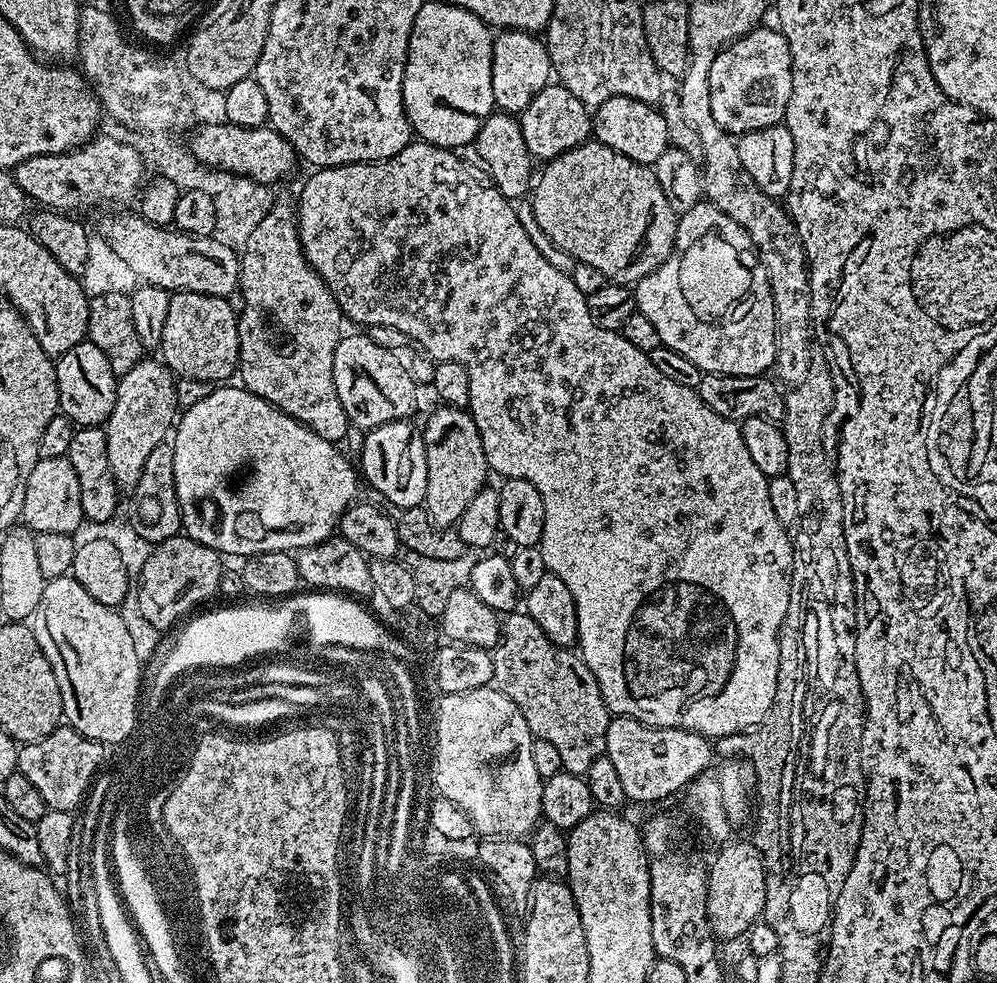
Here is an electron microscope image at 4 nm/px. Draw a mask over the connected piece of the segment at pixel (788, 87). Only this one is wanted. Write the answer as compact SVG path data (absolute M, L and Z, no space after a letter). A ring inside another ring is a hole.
M757 26L724 48L710 66L710 111L722 130L743 134L781 123L792 93L792 55L783 31Z

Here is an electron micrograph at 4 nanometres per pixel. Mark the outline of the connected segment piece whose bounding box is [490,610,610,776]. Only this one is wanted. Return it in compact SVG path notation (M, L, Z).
M524 610L509 612L503 617L500 640L490 653L494 664L492 684L506 694L506 698L510 698L518 710L522 710L522 718L526 718L526 726L530 726L535 739L551 742L558 749L564 771L584 776L594 758L605 755L606 730L610 719L602 690L591 670L572 648L550 642L550 638L546 638L546 630L542 630L542 626L538 626L538 622L534 622L534 618L530 618Z

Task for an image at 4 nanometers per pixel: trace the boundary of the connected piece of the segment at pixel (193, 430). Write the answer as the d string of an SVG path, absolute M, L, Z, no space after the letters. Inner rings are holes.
M216 386L213 387L213 390L209 396L202 398L202 402L197 402L194 406L183 409L182 415L179 417L178 423L174 428L174 435L171 437L170 443L172 449L174 450L174 482L176 483L176 493L178 494L178 502L180 503L180 522L183 528L183 531L187 535L191 536L193 540L202 542L206 546L210 546L214 551L223 554L225 557L228 556L240 556L239 558L247 558L258 554L259 552L291 552L295 553L301 548L306 546L314 546L318 542L327 540L329 536L333 535L337 531L338 525L340 523L340 515L350 507L354 501L357 499L356 496L356 476L358 480L358 472L354 467L353 461L352 464L339 452L337 445L331 440L326 438L318 438L318 434L314 434L310 429L308 429L304 424L298 423L294 418L290 418L282 410L278 410L270 402L266 402L262 398L258 398L254 393L248 391L247 388L243 386L235 386L236 388L228 388L232 386Z

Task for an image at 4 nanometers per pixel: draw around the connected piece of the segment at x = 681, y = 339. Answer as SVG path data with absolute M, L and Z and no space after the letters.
M698 203L678 216L676 249L650 275L636 281L634 291L638 311L650 318L654 330L658 330L661 345L682 354L682 358L690 358L701 373L763 376L775 365L774 298L760 253L746 230L712 204Z

